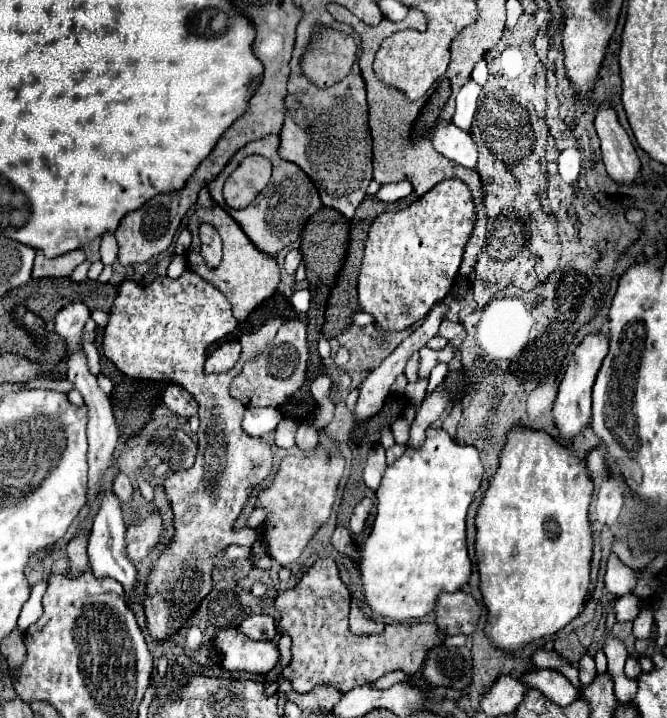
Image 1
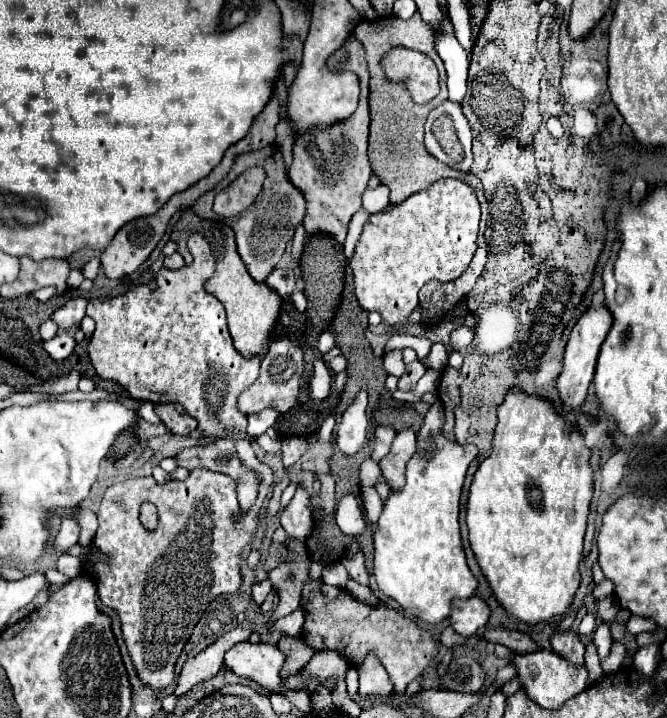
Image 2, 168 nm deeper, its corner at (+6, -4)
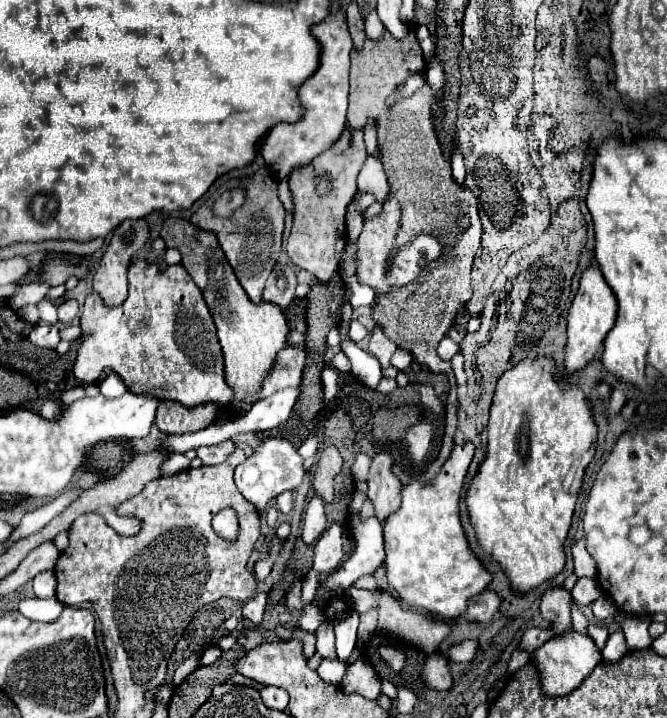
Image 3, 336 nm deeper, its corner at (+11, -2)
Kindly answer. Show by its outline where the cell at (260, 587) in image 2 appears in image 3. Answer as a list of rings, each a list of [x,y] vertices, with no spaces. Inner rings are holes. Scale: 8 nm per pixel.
[[[257,592],[249,602],[245,602],[243,616],[249,618],[253,624],[259,624],[263,620],[265,604],[267,604],[267,594],[265,592]]]

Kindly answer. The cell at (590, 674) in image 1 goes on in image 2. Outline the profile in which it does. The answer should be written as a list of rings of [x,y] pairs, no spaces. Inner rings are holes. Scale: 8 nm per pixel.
[[[556,630],[550,638],[552,650],[570,660],[572,664],[580,666],[584,662],[584,642],[578,638],[578,634],[570,630]]]

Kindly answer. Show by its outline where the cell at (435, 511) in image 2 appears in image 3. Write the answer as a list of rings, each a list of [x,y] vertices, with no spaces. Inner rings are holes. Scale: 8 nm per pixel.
[[[471,442],[457,444],[433,482],[421,484],[413,480],[405,484],[399,510],[383,522],[387,582],[407,606],[439,618],[461,616],[467,610],[467,600],[481,594],[491,580],[489,572],[469,550],[459,522],[459,494],[473,452],[475,446]]]

